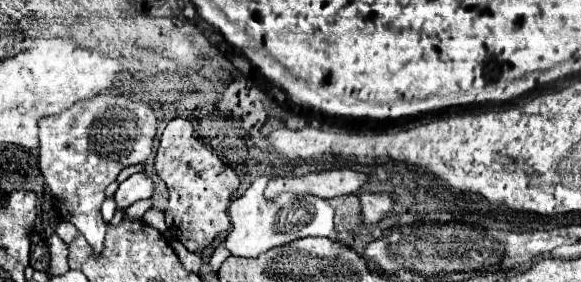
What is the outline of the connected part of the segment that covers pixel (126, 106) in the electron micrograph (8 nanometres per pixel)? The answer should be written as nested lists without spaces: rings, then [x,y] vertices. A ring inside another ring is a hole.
[[[99,94],[91,100],[75,102],[67,112],[57,116],[47,116],[39,122],[39,170],[45,178],[49,190],[57,196],[61,214],[71,222],[89,242],[95,254],[103,252],[103,240],[107,234],[107,224],[101,218],[101,204],[105,200],[105,188],[117,178],[117,174],[131,164],[141,164],[153,152],[153,138],[157,132],[155,112],[141,102],[117,94]]]

